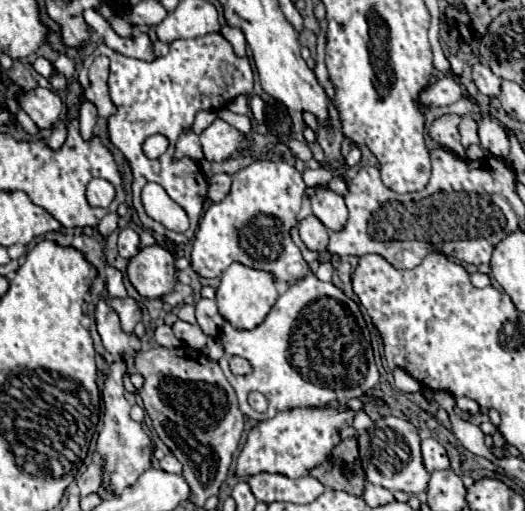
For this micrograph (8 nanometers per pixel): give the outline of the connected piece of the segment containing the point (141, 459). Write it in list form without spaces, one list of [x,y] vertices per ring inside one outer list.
[[[115,361],[107,371],[105,371],[105,389],[103,389],[103,403],[105,403],[105,415],[103,415],[103,431],[99,433],[97,439],[97,451],[105,459],[105,475],[109,475],[109,489],[119,495],[123,489],[133,485],[137,477],[151,467],[151,439],[143,425],[135,423],[129,417],[131,407],[135,405],[135,395],[125,391],[123,385],[123,375],[125,375],[125,365],[121,361]]]

